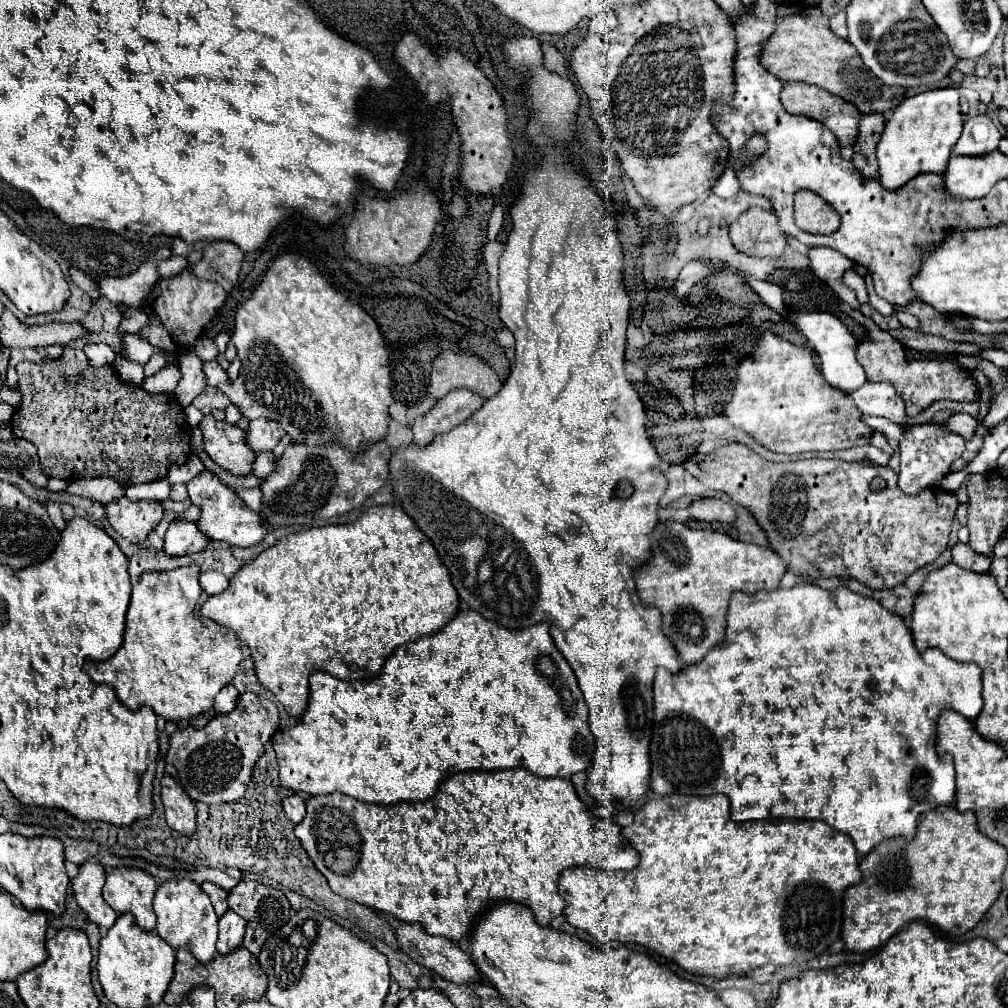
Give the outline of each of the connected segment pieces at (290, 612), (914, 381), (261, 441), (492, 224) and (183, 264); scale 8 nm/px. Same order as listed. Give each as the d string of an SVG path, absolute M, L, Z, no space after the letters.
M385 505L385 507L371 507L365 515L361 515L353 523L345 525L325 525L325 527L312 527L283 537L277 545L271 549L265 549L261 555L257 555L253 561L243 565L229 581L229 587L213 597L209 597L203 607L201 615L213 619L219 625L225 625L237 633L237 637L251 649L251 659L255 663L255 673L259 683L269 689L279 703L285 707L289 715L301 715L307 709L309 699L309 675L315 671L329 671L339 679L373 679L379 675L383 663L393 655L393 651L399 645L405 645L409 641L415 641L423 635L437 633L443 625L447 625L459 609L459 595L455 587L451 585L451 577L447 567L441 563L435 547L431 541L417 529L417 525L399 509L397 505Z
M849 305L845 307L849 315L857 315L861 325L869 331L869 341L859 343L857 349L857 361L867 373L867 381L889 381L897 395L905 401L907 415L917 415L921 409L929 407L937 399L955 399L955 401L973 401L979 399L979 391L975 385L975 379L969 371L965 371L959 363L955 361L907 361L903 345L897 343L887 331L879 329L869 317L863 317L859 311L851 309Z
M255 419L249 425L251 433L247 433L247 443L253 451L273 451L275 445L287 435L287 431L273 419Z
M496 204L491 212L488 220L487 237L490 241L495 241L497 235L501 233L504 223L504 208L500 204Z
M173 255L159 265L159 273L163 277L175 277L175 275L183 273L185 269L187 269L187 261L185 261L185 257L179 257L179 255Z

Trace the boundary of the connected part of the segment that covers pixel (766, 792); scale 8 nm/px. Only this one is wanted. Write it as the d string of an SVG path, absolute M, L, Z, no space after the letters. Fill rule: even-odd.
M797 583L791 589L757 591L753 595L733 593L727 611L729 633L723 645L715 645L699 663L683 667L679 673L659 673L653 683L653 735L651 735L651 791L657 795L683 793L683 795L713 795L723 793L731 803L731 817L739 821L755 821L769 817L791 817L791 819L817 819L825 821L833 829L847 833L857 851L867 855L879 841L905 835L915 835L917 815L935 809L939 805L951 805L955 799L955 773L951 757L939 759L935 753L935 731L937 717L943 709L953 709L967 719L975 719L983 709L981 699L981 669L975 663L957 663L943 655L939 649L917 651L911 631L905 621L881 607L875 599L863 597L849 591L825 591L819 585ZM739 625L739 633L733 637L731 629Z

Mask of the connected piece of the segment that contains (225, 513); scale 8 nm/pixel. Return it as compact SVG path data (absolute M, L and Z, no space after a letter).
M203 469L199 475L195 475L189 483L189 499L193 505L201 507L201 517L197 521L199 529L203 529L203 533L207 533L207 537L211 537L213 541L221 539L227 541L229 545L239 545L239 547L251 547L257 545L259 541L263 541L263 537L269 533L265 519L253 511L251 507L245 505L245 501L229 487L225 487L217 475L209 469Z

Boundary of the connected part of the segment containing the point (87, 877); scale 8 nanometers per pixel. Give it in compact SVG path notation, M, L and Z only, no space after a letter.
M91 857L79 867L79 875L71 883L79 907L93 923L101 927L101 931L107 931L117 919L117 913L105 903L101 893L105 885L105 875L105 867L95 857Z

